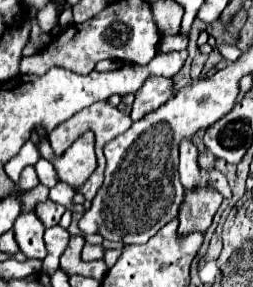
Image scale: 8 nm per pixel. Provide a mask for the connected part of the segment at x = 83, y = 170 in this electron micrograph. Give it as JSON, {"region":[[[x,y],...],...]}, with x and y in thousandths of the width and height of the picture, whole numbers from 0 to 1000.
{"region":[[[336,463],[320,484],[304,484],[241,547],[209,540],[202,505],[186,491],[162,498],[162,547],[209,568],[225,610],[241,631],[304,659],[304,645],[328,645],[368,589],[383,582],[383,547],[375,547],[375,477],[368,463]]]}

